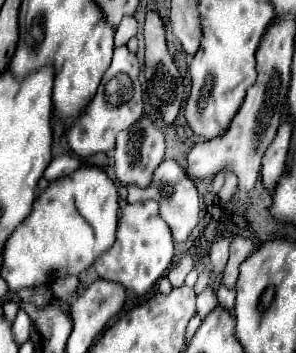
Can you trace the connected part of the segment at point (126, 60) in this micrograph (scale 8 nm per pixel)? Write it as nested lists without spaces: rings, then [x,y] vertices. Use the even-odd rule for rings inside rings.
[[[120,46],[114,50],[114,58],[110,68],[106,70],[96,96],[92,98],[88,110],[72,124],[68,132],[68,144],[70,148],[82,156],[94,156],[98,152],[110,152],[116,146],[116,134],[120,130],[130,128],[140,116],[144,114],[144,92],[140,86],[140,64],[136,54],[132,54],[126,46]]]

